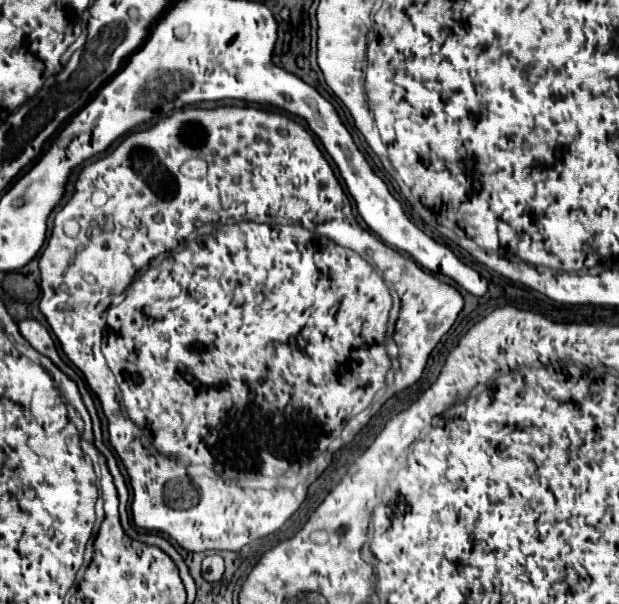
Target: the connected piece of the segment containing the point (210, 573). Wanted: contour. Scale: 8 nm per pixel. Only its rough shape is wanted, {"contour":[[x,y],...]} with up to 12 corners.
{"contour":[[216,553],[202,563],[206,581],[220,581],[224,559]]}

